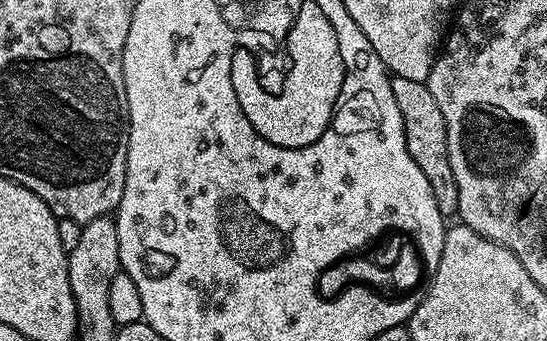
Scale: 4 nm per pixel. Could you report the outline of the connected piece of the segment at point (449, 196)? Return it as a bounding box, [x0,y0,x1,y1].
[391,77,458,219]

